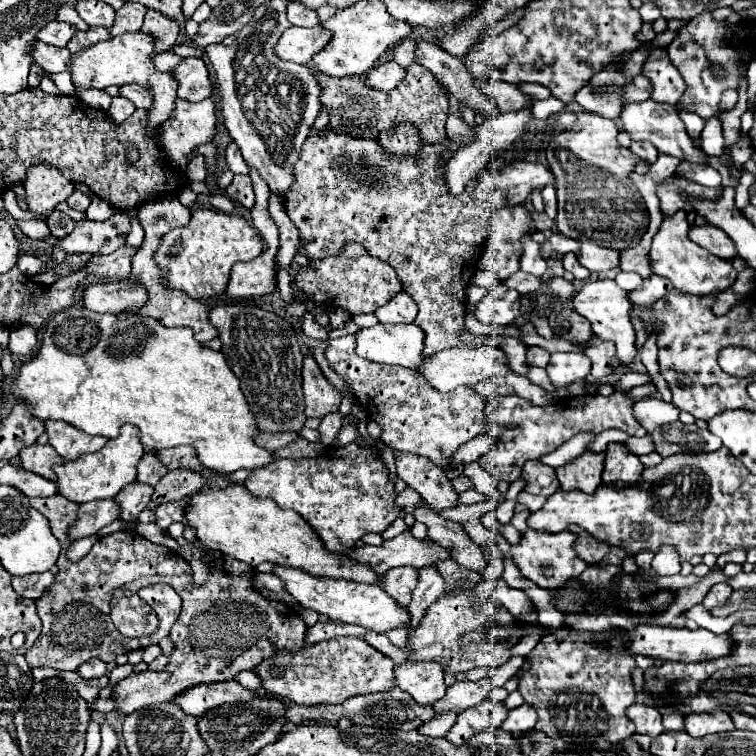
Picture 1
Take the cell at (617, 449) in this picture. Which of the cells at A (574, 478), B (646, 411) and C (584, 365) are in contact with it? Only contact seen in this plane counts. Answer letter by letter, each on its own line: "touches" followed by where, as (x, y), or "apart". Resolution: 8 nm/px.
A: touches (603, 466)
B: apart
C: apart

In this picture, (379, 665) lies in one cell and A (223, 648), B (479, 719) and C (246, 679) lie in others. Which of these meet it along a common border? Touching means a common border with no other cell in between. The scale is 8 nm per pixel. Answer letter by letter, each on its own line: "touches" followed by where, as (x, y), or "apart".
A: touches (279, 653)
B: apart
C: touches (260, 678)

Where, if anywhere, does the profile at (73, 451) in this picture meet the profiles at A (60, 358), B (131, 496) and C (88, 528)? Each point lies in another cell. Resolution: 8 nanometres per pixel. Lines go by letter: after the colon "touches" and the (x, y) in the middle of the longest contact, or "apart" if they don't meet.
A: touches (78, 428)
B: apart
C: apart

